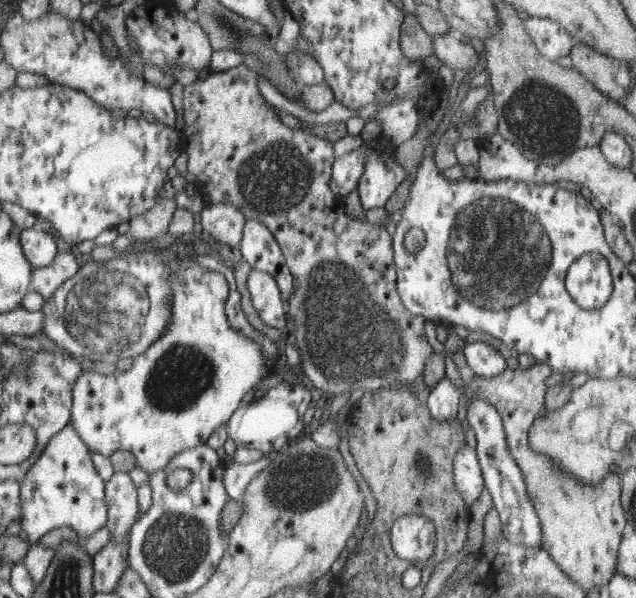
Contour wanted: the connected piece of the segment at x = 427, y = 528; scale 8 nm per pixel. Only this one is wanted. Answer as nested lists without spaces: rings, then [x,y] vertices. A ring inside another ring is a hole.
[[[404,515],[392,528],[392,548],[398,557],[424,563],[432,557],[437,545],[437,533],[433,523],[419,515]]]

